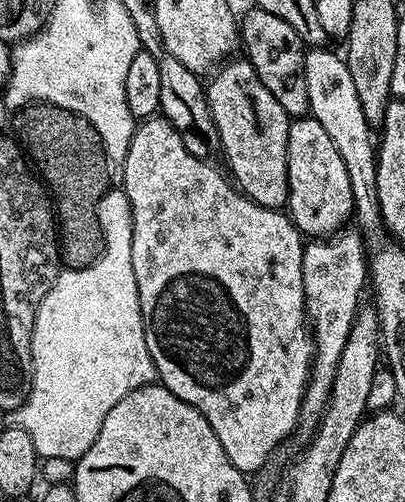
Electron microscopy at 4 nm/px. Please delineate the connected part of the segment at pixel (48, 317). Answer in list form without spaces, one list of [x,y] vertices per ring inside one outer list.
[[[112,188],[107,194],[98,200],[98,224],[102,224],[102,236],[104,237],[104,253],[94,264],[90,264],[81,270],[61,269],[56,283],[50,288],[50,292],[42,300],[42,304],[36,309],[36,323],[32,329],[32,390],[28,394],[28,401],[18,411],[19,425],[26,432],[30,432],[30,440],[34,440],[34,448],[41,459],[50,457],[66,457],[79,460],[84,453],[94,444],[98,432],[102,428],[102,420],[130,392],[134,392],[140,386],[150,386],[157,381],[156,365],[150,360],[150,354],[146,348],[146,336],[144,335],[144,317],[140,311],[138,300],[138,284],[134,280],[134,264],[132,263],[132,209],[130,200],[124,195],[123,189]]]

